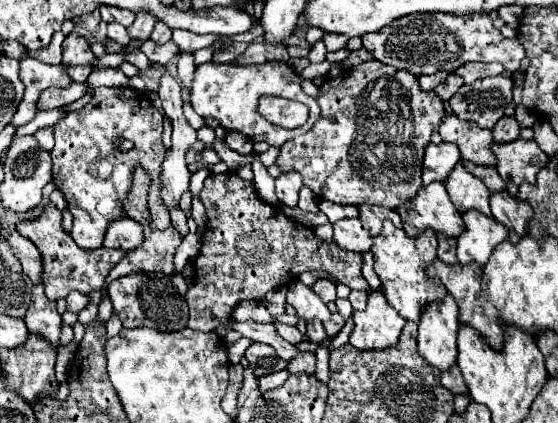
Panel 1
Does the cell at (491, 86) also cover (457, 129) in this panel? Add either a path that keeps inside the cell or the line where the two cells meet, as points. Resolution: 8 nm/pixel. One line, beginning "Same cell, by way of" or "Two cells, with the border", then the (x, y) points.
Two cells, with the border (453, 112), (455, 113), (455, 116), (458, 116), (460, 119), (471, 121), (473, 124), (478, 124), (480, 127), (483, 127), (484, 129), (492, 130)

